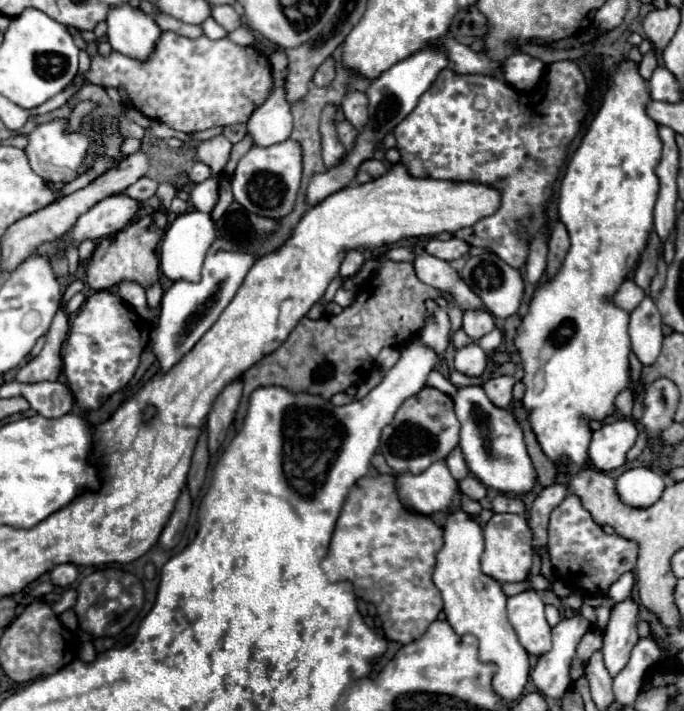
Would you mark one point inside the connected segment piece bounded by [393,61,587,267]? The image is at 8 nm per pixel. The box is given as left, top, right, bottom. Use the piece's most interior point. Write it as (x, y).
(517, 141)

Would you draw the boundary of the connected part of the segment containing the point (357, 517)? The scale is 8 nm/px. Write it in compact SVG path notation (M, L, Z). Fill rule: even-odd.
M393 475L363 477L343 505L329 555L321 567L330 582L347 579L353 583L357 597L375 603L387 639L405 645L417 639L443 609L441 593L431 579L437 547L441 547L441 527L401 505Z

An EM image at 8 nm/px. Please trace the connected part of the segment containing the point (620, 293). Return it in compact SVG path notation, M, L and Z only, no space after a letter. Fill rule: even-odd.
M625 279L625 281L619 285L619 289L615 291L615 295L613 295L611 301L613 301L617 307L625 309L625 311L633 311L633 309L641 303L643 297L645 297L645 291L639 289L639 287L633 283L633 279Z

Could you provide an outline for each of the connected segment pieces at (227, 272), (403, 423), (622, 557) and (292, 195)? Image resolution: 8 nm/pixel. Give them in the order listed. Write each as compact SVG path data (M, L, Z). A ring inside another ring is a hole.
M217 251L209 253L203 265L201 281L175 281L163 295L159 305L159 319L151 329L151 351L157 357L159 371L167 373L173 365L177 365L195 343L207 333L207 329L217 321L221 311L235 297L241 287L247 271L253 267L257 257L249 251Z
M423 387L417 395L401 403L393 421L383 429L379 449L395 473L417 475L437 459L447 459L459 443L459 427L461 425L453 411L453 399L435 387Z
M569 493L559 507L553 509L549 519L549 561L555 569L559 581L563 581L573 591L587 595L605 595L607 589L627 571L635 571L639 545L621 535L607 535L581 507L581 499Z
M285 139L281 143L259 147L253 145L237 163L237 169L231 177L231 187L235 201L241 203L247 211L271 219L279 219L293 209L297 191L301 185L301 145L295 139Z

